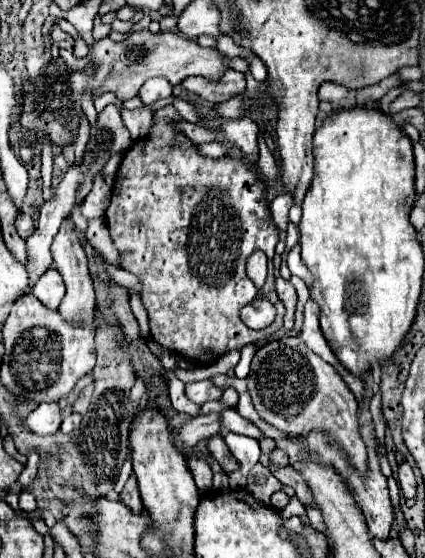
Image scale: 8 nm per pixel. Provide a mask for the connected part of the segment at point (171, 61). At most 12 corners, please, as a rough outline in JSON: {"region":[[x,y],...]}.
{"region":[[180,33],[94,41],[88,63],[24,81],[20,141],[76,143],[84,91],[218,81],[224,55]]}

